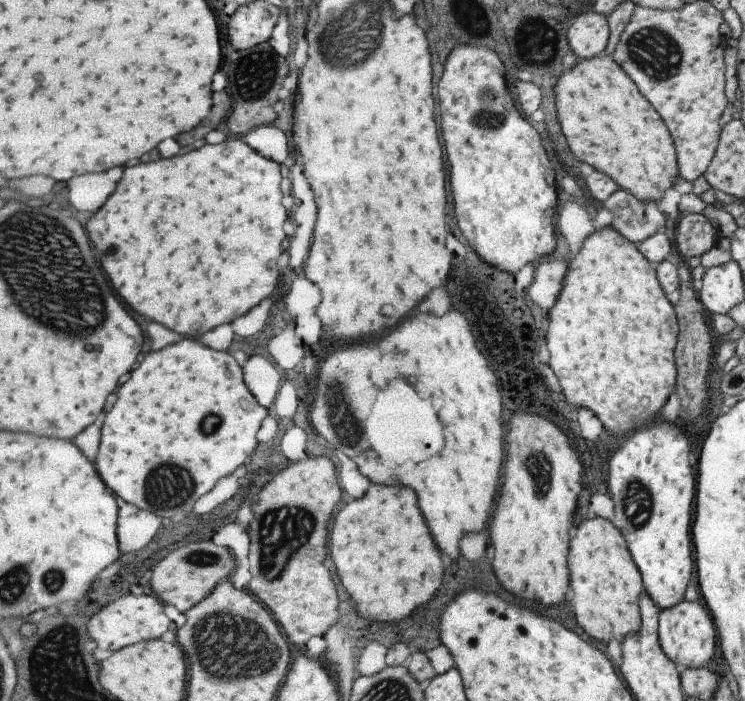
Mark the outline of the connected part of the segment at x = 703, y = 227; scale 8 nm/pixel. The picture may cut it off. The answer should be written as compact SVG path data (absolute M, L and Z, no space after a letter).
M700 213L685 214L677 223L675 232L675 244L684 261L693 256L701 257L719 238L711 222Z

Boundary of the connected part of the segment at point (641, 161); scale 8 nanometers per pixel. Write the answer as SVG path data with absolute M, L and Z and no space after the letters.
M606 51L586 61L577 60L570 71L563 70L560 78L557 84L559 120L575 156L611 176L620 189L630 191L636 198L643 199L643 202L659 201L663 192L672 188L678 177L674 142L657 112L643 96L639 96L639 86L633 82L634 79Z

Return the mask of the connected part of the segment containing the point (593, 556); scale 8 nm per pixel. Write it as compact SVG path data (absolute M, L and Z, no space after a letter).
M595 517L581 526L577 526L575 542L571 542L571 607L574 610L576 622L597 642L611 642L615 638L620 644L632 634L637 634L640 629L641 611L639 601L641 598L642 580L639 567L634 561L625 535L611 522Z

